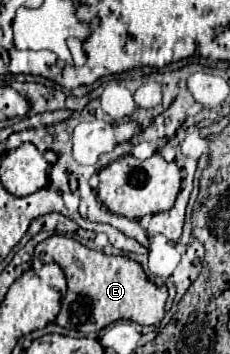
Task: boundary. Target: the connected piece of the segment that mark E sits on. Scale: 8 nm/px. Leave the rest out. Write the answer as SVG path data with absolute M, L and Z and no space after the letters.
M51 236L35 248L35 258L41 262L57 262L67 276L67 294L61 302L57 324L75 332L99 332L117 320L131 320L137 324L157 324L165 316L167 288L155 286L141 264L127 256L109 256L99 250L89 250L67 236Z

